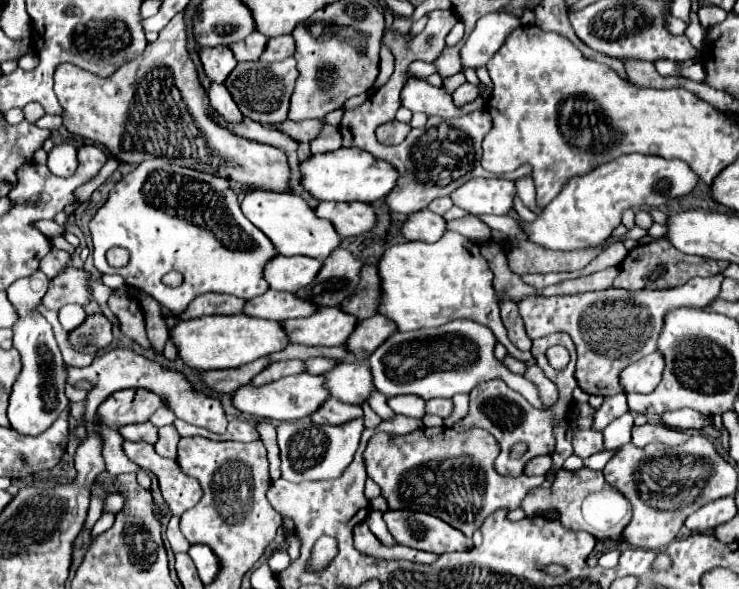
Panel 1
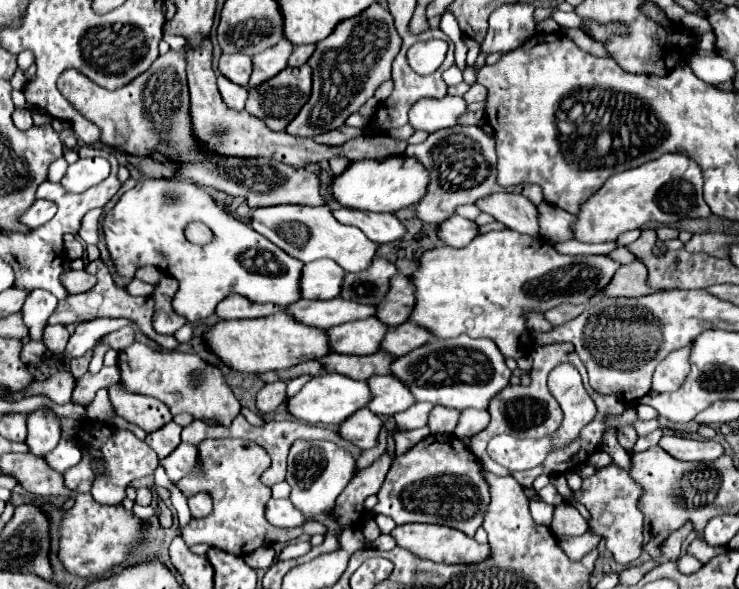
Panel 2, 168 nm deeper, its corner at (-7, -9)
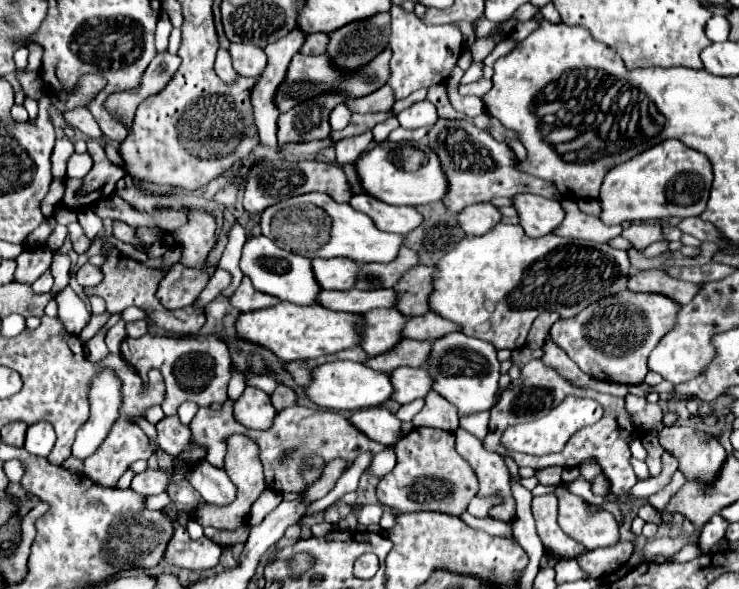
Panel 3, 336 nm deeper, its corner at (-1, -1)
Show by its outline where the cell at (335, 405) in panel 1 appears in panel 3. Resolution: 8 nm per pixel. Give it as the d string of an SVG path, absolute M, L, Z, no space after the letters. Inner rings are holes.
M382 406L356 410L350 414L348 420L352 422L354 428L358 428L370 440L380 442L384 446L396 444L400 438L404 438L414 428L412 424L402 424L394 414L390 414Z

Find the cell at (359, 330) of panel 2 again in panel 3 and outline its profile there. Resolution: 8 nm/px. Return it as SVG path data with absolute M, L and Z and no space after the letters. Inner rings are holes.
M378 308L362 316L364 316L364 330L362 330L360 348L368 356L382 354L400 340L400 330L402 324L406 322L406 316L402 316L398 310Z

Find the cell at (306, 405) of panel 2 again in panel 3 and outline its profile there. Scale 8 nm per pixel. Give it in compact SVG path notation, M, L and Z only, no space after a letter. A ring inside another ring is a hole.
M332 362L316 366L310 374L310 384L306 386L306 396L320 408L332 410L332 412L354 412L370 406L380 406L384 400L388 400L392 394L392 384L388 380L388 374L376 372L372 368L366 368L360 362Z

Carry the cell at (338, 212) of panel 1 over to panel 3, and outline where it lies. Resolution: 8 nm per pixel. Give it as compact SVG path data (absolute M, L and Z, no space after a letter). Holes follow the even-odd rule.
M356 194L348 202L354 210L364 212L366 216L372 218L374 226L380 228L382 232L394 232L394 234L406 234L414 230L420 222L422 216L412 208L412 206L390 206L382 204L366 194Z

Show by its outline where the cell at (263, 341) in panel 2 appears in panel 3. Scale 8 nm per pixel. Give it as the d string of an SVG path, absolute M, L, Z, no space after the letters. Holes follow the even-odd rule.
M278 302L274 308L240 314L234 328L240 340L264 346L284 362L294 362L294 360L318 358L324 354L334 354L338 350L358 346L360 320L362 320L360 314L334 312L318 304L296 306L290 302Z

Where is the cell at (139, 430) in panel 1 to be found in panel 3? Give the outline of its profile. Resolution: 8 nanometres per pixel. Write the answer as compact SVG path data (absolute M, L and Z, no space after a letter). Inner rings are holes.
M164 416L156 424L158 448L170 456L178 456L188 448L188 428L178 420L178 416Z

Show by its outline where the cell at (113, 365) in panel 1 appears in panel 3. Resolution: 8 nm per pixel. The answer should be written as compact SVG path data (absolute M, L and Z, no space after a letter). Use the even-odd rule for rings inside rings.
M144 334L140 338L124 338L120 344L120 356L128 362L142 378L150 372L150 368L158 368L166 382L166 396L162 402L162 410L166 416L176 414L176 408L192 400L200 408L210 406L212 402L226 402L226 388L232 378L232 360L226 344L218 336L150 336Z

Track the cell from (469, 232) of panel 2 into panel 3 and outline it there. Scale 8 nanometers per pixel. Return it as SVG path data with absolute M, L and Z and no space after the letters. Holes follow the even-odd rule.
M472 204L466 206L462 212L458 212L458 228L472 236L472 234L484 234L488 232L494 224L500 222L500 212L492 204Z

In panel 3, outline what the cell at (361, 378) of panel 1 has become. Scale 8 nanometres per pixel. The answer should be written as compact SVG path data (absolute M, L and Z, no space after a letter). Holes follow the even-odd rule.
M396 368L390 372L390 382L394 386L394 394L390 398L398 404L408 404L430 392L430 376L426 376L424 368Z

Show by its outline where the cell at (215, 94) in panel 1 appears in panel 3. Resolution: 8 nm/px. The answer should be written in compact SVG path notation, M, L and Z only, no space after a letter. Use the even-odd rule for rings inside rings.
M220 48L220 50L218 50L218 56L216 56L216 74L218 74L220 80L226 82L226 84L234 84L236 78L238 78L238 74L236 74L234 68L232 68L230 54L228 54L224 48Z

